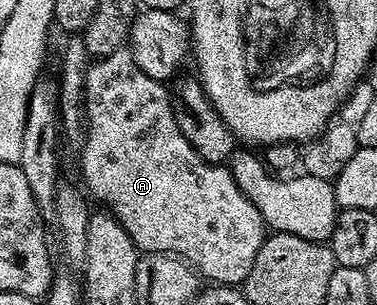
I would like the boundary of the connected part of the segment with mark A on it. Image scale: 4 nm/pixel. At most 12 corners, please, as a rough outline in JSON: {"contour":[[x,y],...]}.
{"contour":[[123,48],[86,69],[82,178],[139,251],[241,287],[268,237]]}

